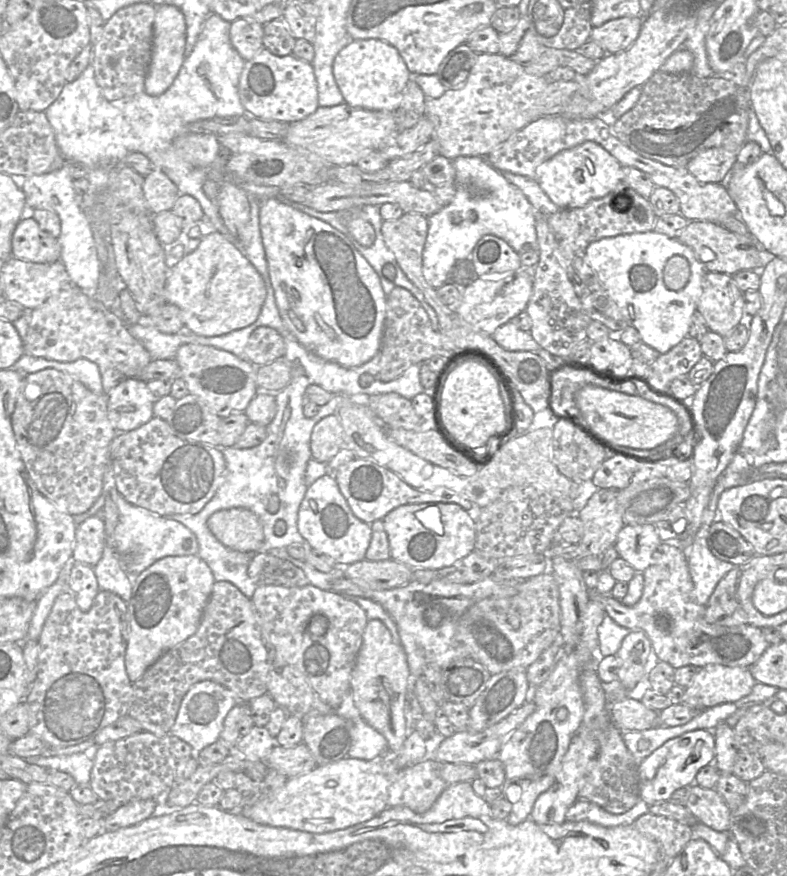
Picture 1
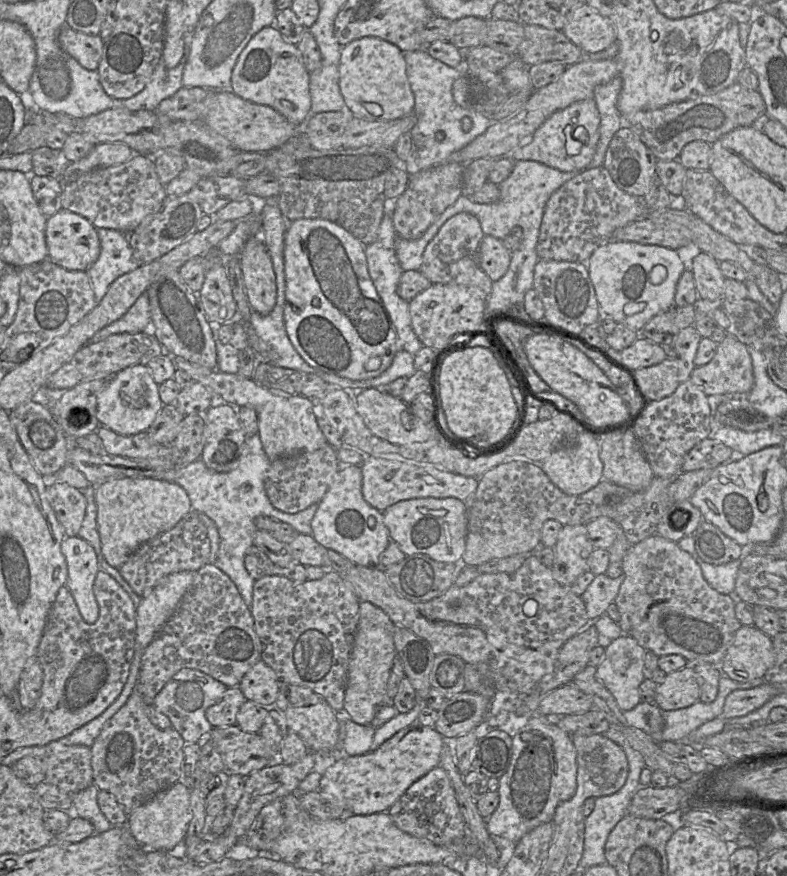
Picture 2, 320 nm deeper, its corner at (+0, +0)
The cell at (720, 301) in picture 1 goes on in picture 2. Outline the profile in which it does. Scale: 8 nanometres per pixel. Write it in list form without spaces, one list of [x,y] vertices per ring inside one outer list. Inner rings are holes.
[[[701,251],[692,261],[692,272],[698,298],[714,301],[723,297],[726,278],[717,260]]]

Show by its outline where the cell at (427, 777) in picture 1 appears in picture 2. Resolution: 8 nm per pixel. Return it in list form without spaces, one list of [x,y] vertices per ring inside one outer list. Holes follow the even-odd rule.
[[[439,766],[415,781],[387,812],[400,830],[436,845],[449,845],[466,835],[466,826],[451,782]]]

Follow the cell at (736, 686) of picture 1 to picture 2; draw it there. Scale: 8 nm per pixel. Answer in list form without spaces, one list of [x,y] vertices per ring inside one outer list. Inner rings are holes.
[[[689,664],[680,670],[666,674],[664,682],[656,687],[655,704],[665,711],[686,708],[698,701],[700,701],[700,687],[693,666]]]

